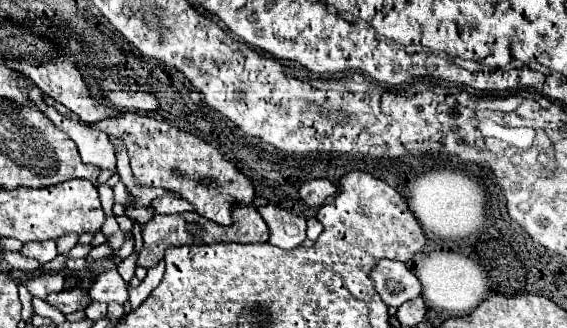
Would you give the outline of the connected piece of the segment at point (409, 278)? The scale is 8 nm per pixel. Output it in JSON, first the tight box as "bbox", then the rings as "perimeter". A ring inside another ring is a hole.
{"bbox":[371,260,421,308],"perimeter":[[[383,260],[371,272],[377,294],[387,306],[399,308],[401,304],[417,298],[421,294],[421,284],[413,272],[407,270],[403,262]]]}

